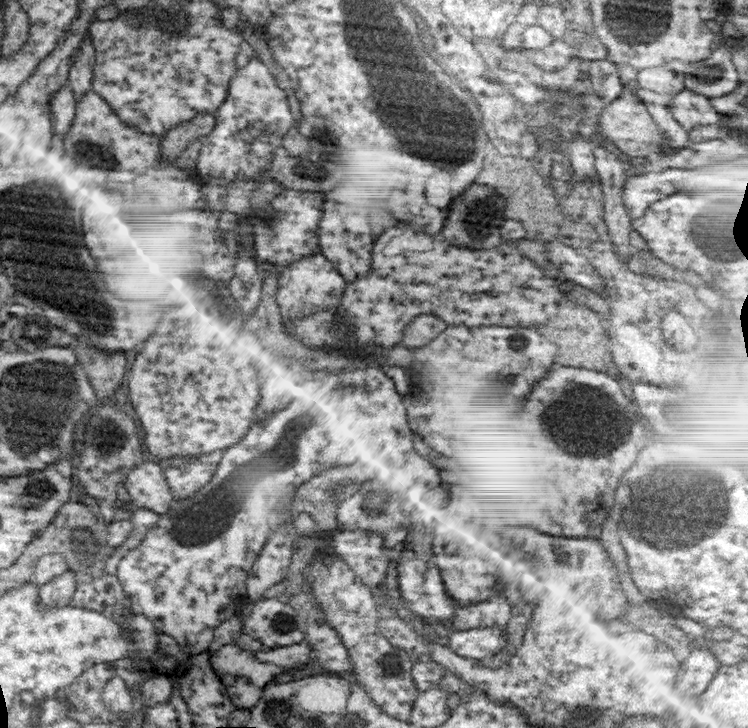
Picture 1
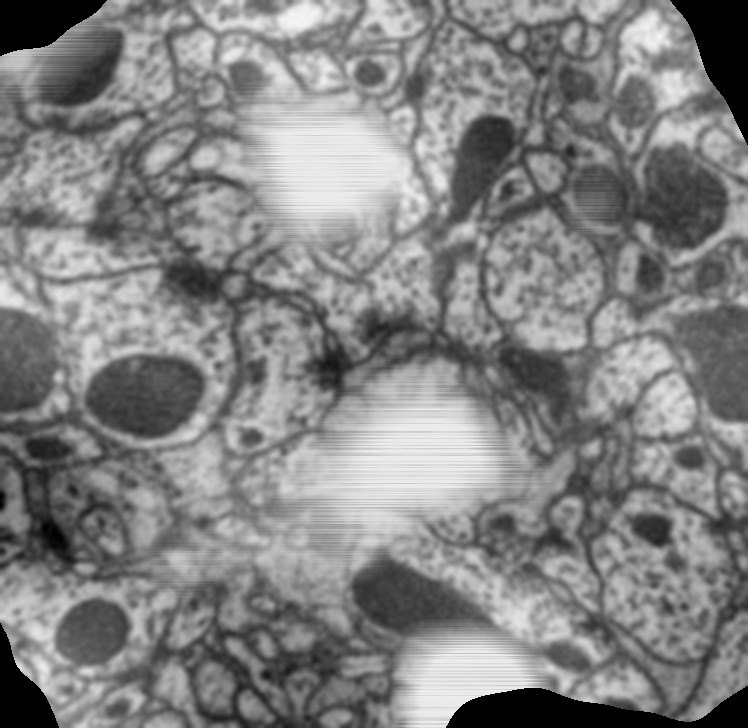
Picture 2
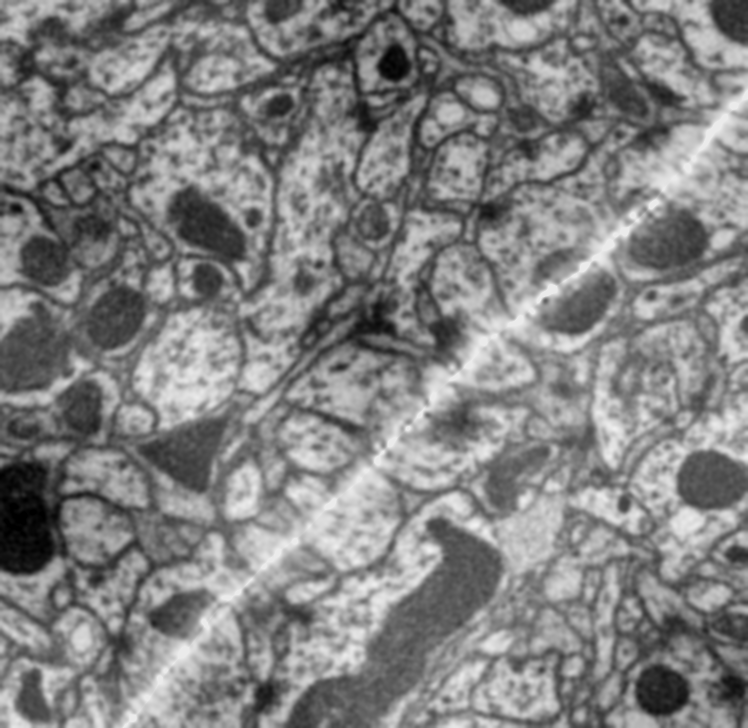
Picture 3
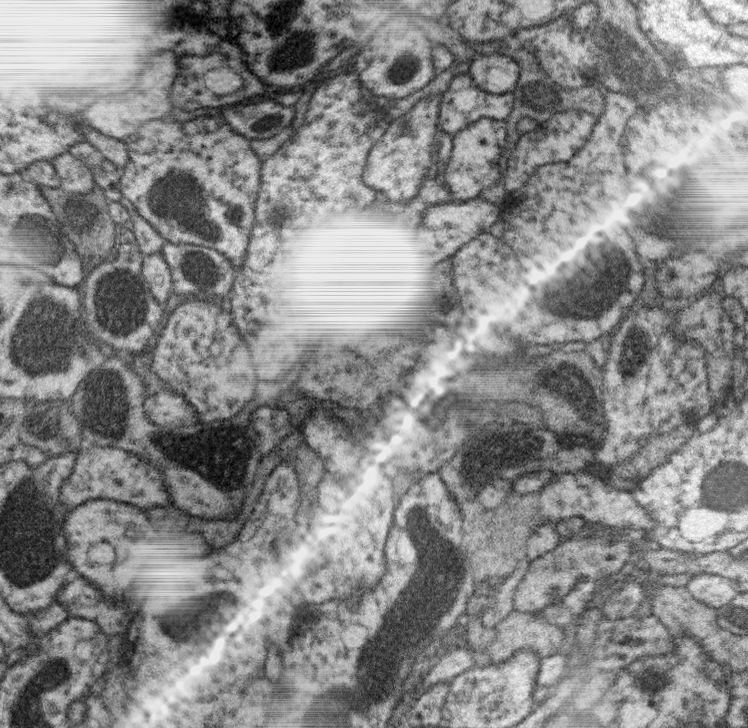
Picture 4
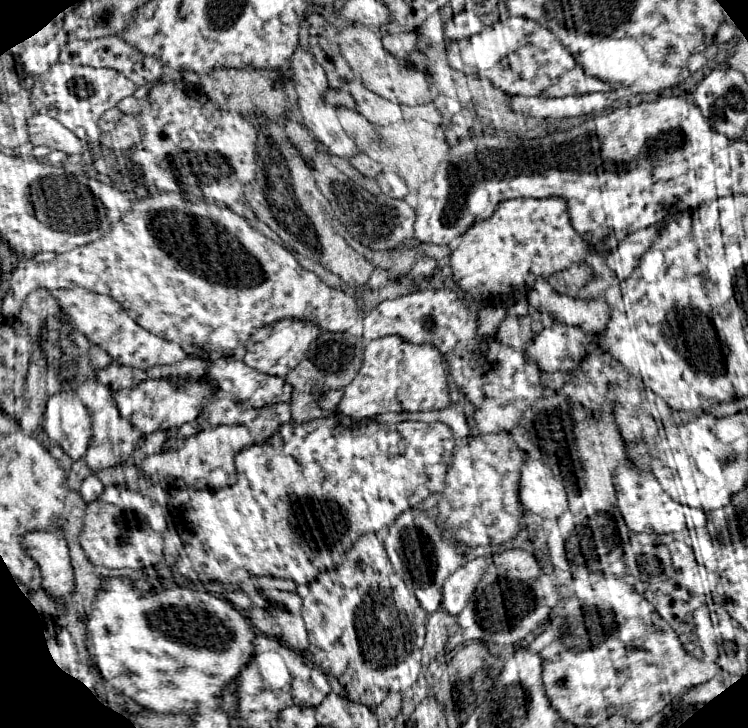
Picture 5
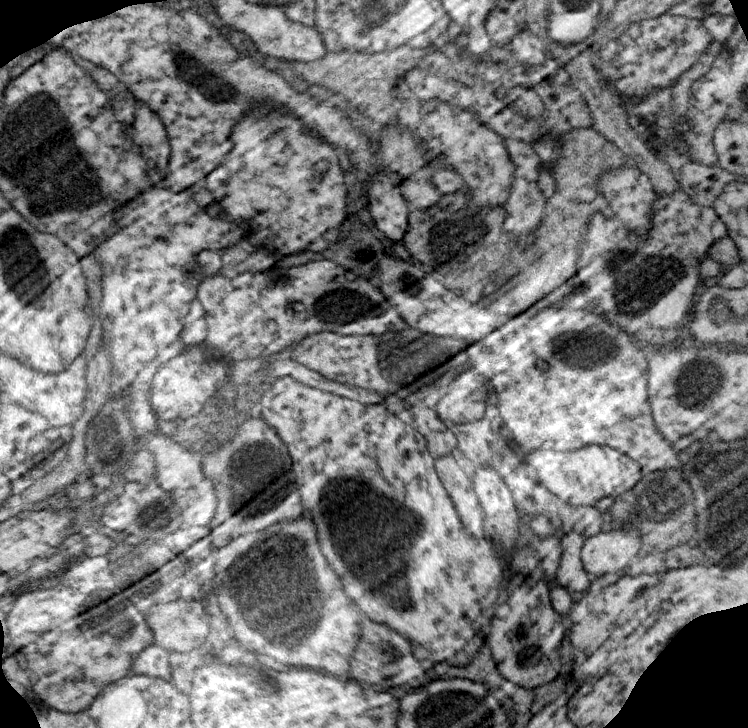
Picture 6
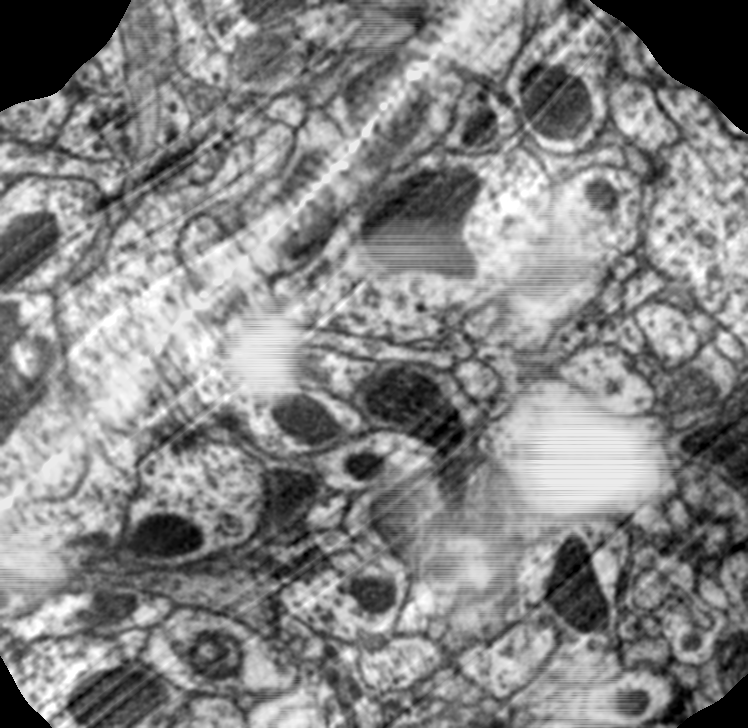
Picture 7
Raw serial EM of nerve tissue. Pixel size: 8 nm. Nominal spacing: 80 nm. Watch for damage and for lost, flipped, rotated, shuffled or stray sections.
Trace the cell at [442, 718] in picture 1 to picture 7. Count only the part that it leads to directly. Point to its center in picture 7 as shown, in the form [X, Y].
[632, 107]

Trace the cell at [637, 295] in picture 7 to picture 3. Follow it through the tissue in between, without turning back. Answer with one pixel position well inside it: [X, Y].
[445, 113]

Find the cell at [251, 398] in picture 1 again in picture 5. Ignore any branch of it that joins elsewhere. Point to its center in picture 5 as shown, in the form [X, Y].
[480, 509]

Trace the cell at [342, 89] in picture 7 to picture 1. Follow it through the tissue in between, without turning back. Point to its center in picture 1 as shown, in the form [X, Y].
[188, 575]

